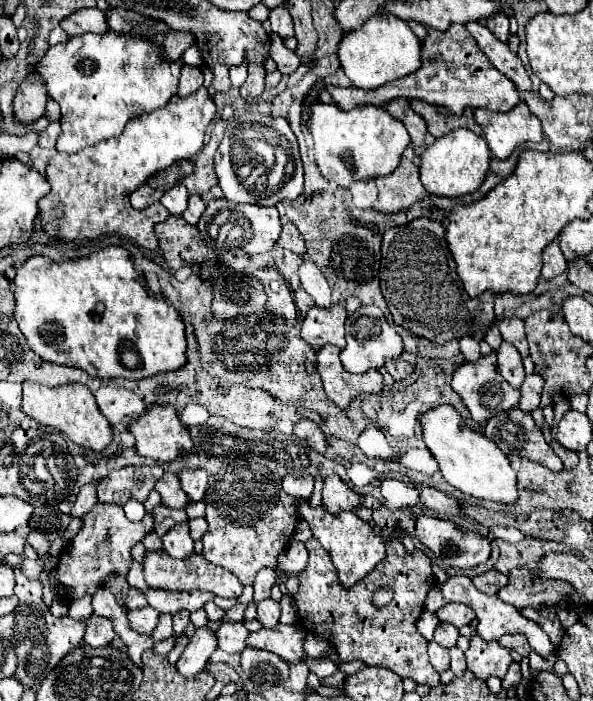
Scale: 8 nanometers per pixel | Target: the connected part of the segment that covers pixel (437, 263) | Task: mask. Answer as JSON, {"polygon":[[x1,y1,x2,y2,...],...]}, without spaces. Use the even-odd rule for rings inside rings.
{"polygon":[[414,219,406,225,390,227,382,239,382,261,380,261,380,287,388,303,392,319,396,325,412,331,414,335,426,337,436,345,444,345,452,339,462,337,482,337,496,321,494,315,494,293,486,291,480,297,472,299,464,289,456,271,456,261,446,245,446,227,434,219]]}

